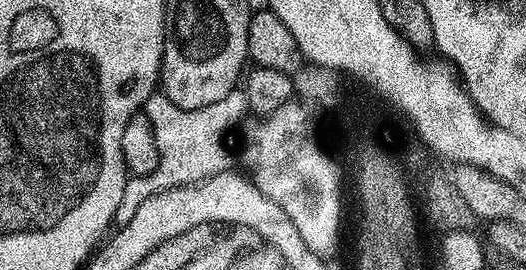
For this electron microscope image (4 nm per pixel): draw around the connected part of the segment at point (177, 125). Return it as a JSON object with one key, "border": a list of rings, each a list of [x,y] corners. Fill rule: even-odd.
{"border":[[[156,90],[143,105],[141,112],[149,118],[153,126],[153,138],[157,138],[159,161],[153,174],[131,176],[128,179],[121,206],[117,206],[114,222],[116,229],[129,226],[129,218],[137,214],[137,206],[141,206],[145,198],[153,198],[153,194],[161,194],[165,190],[199,184],[202,180],[228,171],[232,164],[231,152],[227,149],[227,135],[238,126],[243,115],[248,115],[249,109],[243,90],[225,94],[221,102],[213,102],[213,106],[201,106],[197,110],[185,110],[169,102],[169,98],[164,96],[162,91]]]}

